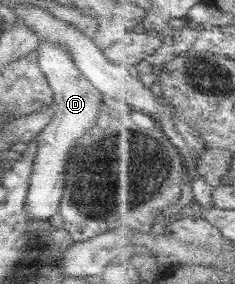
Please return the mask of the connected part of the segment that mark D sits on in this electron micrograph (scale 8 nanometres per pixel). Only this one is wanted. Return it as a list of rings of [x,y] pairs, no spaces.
[[[40,39],[36,46],[36,61],[38,69],[42,71],[47,85],[52,89],[54,97],[54,117],[48,121],[48,125],[34,137],[36,149],[32,161],[32,173],[28,177],[28,191],[24,199],[24,210],[30,220],[49,220],[51,215],[58,211],[60,195],[64,191],[64,173],[70,149],[74,147],[76,139],[88,127],[96,123],[96,115],[100,109],[100,93],[94,91],[92,85],[80,77],[78,69],[72,63],[72,57],[66,53],[64,47],[58,43],[52,44],[48,40]]]

